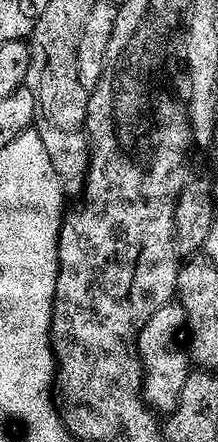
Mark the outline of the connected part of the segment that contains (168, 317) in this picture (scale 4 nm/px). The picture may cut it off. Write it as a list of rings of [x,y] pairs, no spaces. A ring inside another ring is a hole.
[[[172,300],[167,306],[160,307],[142,328],[136,346],[143,363],[144,401],[157,415],[173,414],[182,392],[182,384],[186,384],[186,376],[190,373],[190,355],[185,343],[176,333],[185,329],[184,309],[179,301]]]

